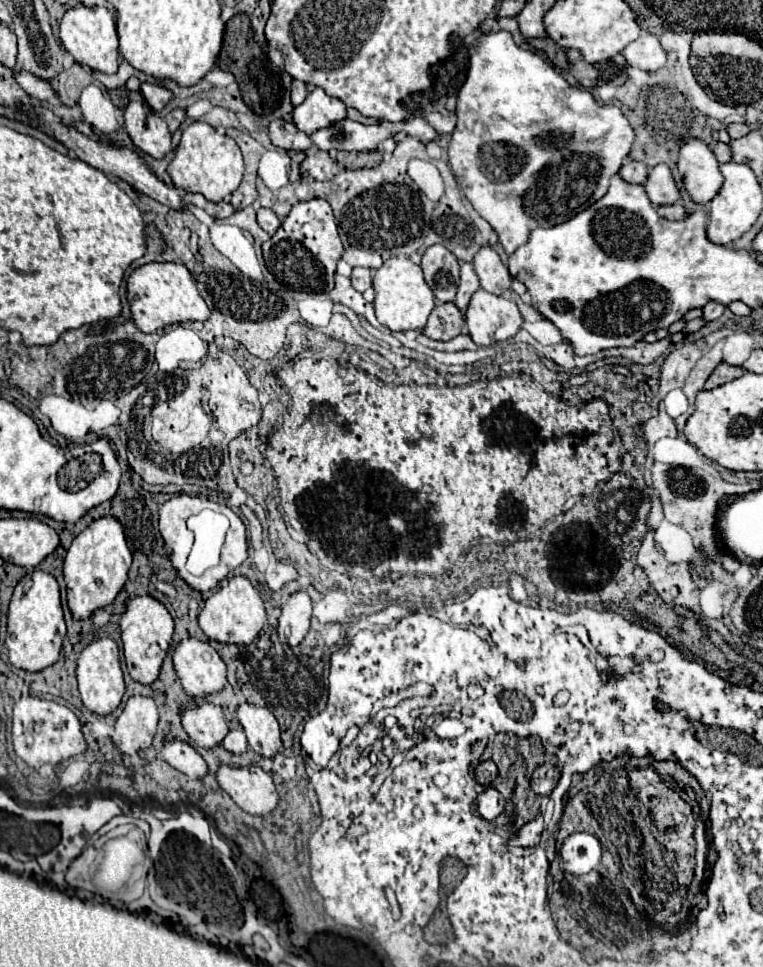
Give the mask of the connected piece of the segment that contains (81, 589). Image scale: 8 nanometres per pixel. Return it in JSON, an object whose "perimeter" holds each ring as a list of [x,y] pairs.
{"perimeter":[[[102,517],[84,529],[70,545],[64,559],[66,599],[74,619],[88,619],[96,609],[110,605],[128,579],[132,553],[124,539],[124,529],[114,517]]]}

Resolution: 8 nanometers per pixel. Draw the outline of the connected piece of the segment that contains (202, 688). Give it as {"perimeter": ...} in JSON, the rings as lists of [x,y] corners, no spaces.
{"perimeter":[[[184,639],[174,651],[174,669],[184,691],[198,699],[218,693],[226,685],[226,665],[208,643]]]}

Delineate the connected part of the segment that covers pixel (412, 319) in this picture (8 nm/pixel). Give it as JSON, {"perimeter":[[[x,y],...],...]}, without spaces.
{"perimeter":[[[390,257],[380,269],[376,269],[372,277],[372,287],[376,293],[374,295],[376,319],[390,331],[422,329],[428,321],[430,311],[436,305],[434,295],[424,281],[424,273],[420,265],[412,263],[408,257]]]}

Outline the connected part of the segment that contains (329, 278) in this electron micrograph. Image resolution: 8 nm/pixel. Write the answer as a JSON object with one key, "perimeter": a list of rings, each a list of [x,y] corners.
{"perimeter":[[[324,199],[294,203],[278,231],[262,245],[262,255],[268,271],[294,291],[330,293],[334,289],[336,263],[344,247],[330,205]]]}

